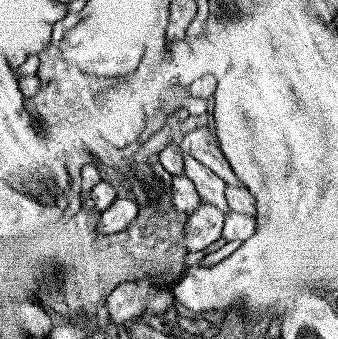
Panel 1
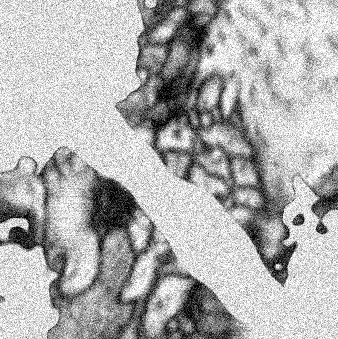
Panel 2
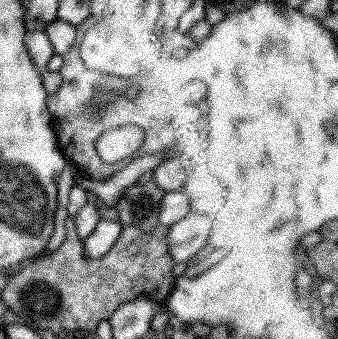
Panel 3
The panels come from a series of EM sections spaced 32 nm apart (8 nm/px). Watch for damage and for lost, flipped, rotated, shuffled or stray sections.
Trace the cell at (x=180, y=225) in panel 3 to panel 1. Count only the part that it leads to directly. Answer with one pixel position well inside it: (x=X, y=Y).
(x=208, y=226)

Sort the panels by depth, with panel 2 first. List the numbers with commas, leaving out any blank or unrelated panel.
2, 1, 3

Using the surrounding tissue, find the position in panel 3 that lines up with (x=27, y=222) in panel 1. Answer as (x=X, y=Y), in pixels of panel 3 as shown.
(x=14, y=256)

